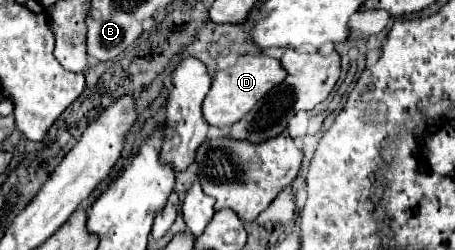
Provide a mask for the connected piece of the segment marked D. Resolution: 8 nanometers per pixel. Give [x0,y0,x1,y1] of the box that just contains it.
[203,54,285,126]

